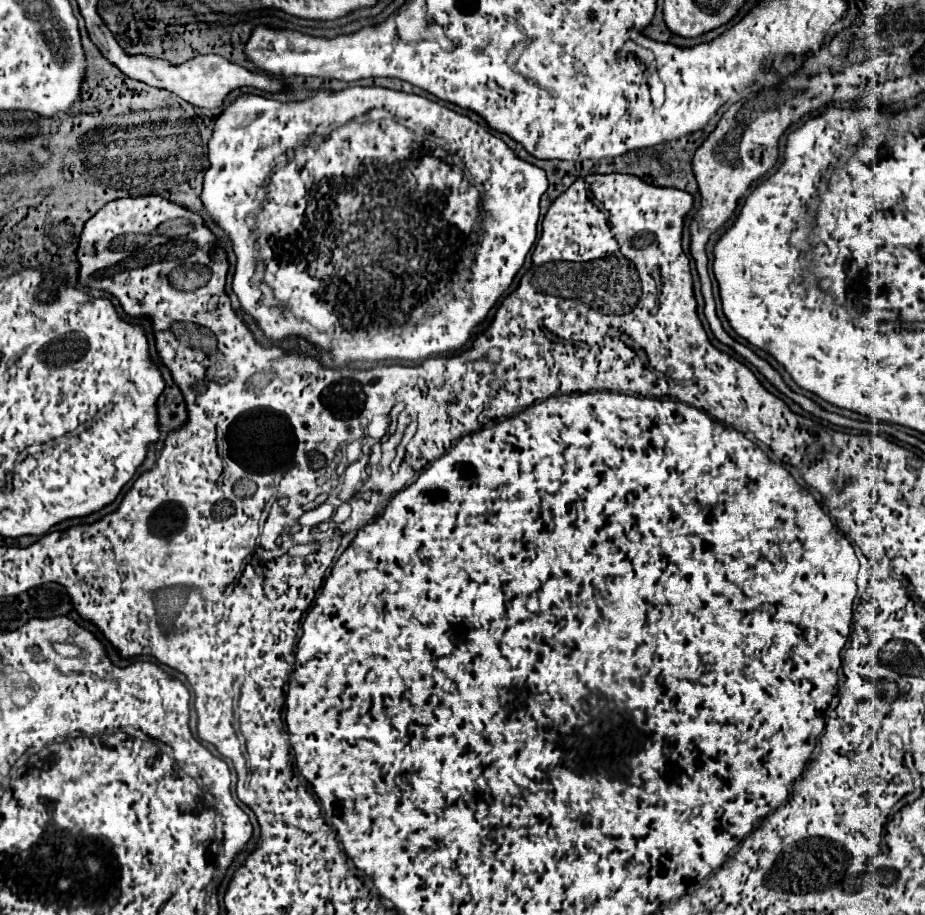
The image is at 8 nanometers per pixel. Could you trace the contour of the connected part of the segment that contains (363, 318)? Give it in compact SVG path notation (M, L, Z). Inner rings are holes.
M350 86L350 88L344 88L344 90L328 90L328 88L318 88L318 90L310 90L310 94L308 94L308 98L304 98L304 100L290 100L290 102L280 102L280 100L274 100L274 98L268 98L268 96L258 96L258 94L242 94L242 96L238 96L238 98L236 98L236 100L232 100L232 102L228 102L228 106L226 106L226 108L224 108L224 112L222 112L222 114L220 114L220 116L218 116L218 118L216 118L216 122L214 122L214 132L212 132L212 138L210 138L210 140L208 140L208 162L210 162L210 166L208 166L208 170L206 170L206 172L204 172L204 182L202 182L202 192L200 192L200 200L202 200L202 204L204 204L204 208L206 208L206 212L208 212L208 216L210 216L210 218L212 218L212 220L214 220L214 222L216 222L216 224L218 224L218 226L220 226L220 228L222 228L222 230L223 230L223 231L224 231L224 233L225 233L225 234L226 234L226 236L227 236L227 238L228 238L228 240L229 240L229 242L230 242L230 243L231 243L231 245L232 245L232 250L234 250L234 254L236 254L236 271L235 271L235 273L234 273L234 276L233 276L233 282L232 282L232 288L233 288L233 291L234 291L234 293L235 293L235 294L236 294L236 296L238 296L238 300L240 300L240 302L242 302L242 310L244 310L244 312L246 312L246 314L250 314L250 316L252 316L252 318L254 318L254 320L256 320L256 324L258 324L258 326L260 326L260 330L262 330L262 332L264 332L264 336L266 336L266 337L267 337L267 338L268 338L268 339L272 339L272 340L276 340L276 341L283 341L283 340L284 340L284 339L286 339L286 338L292 338L292 337L304 337L304 339L306 339L306 340L307 340L307 341L309 341L309 342L311 342L311 343L314 343L314 344L315 344L315 345L316 345L316 346L318 346L318 348L320 348L320 350L322 350L322 352L324 352L324 348L328 348L328 354L330 354L330 358L332 358L332 360L334 360L334 364L336 364L336 366L344 366L344 364L352 364L352 362L382 362L382 360L408 360L408 362L418 362L418 360L426 360L426 358L430 358L430 356L436 356L436 354L446 354L446 352L456 352L456 350L462 350L462 348L464 348L464 344L466 344L466 342L468 342L468 340L470 340L470 336L472 336L472 330L474 330L474 328L476 328L476 326L480 326L480 324L482 324L482 322L484 322L484 320L486 320L486 316L488 316L488 312L490 312L490 308L492 308L492 306L494 306L494 304L496 304L496 302L498 302L498 298L500 298L500 296L502 296L502 294L504 294L504 290L506 290L506 288L510 288L510 284L512 284L512 280L514 280L514 276L516 276L516 274L518 274L518 270L520 270L520 268L522 268L522 264L524 264L524 262L526 262L526 256L528 256L528 252L530 252L530 250L532 250L532 246L534 246L534 242L536 242L536 224L538 224L538 204L540 204L540 198L542 198L542 194L544 194L544 192L546 192L546 190L548 190L548 178L546 178L546 172L544 172L544 170L542 170L542 168L538 168L538 166L534 166L534 164L530 164L530 162L526 162L526 160L520 160L520 158L518 158L518 156L516 156L516 154L514 154L514 152L512 152L512 150L510 150L510 148L508 148L508 146L506 146L506 142L504 142L504 140L502 140L502 138L500 138L500 136L494 136L494 134L492 134L492 132L490 132L490 130L488 130L488 128L486 128L486 126L482 126L482 124L480 124L480 122L476 122L476 120L472 120L472 118L470 118L470 116L466 116L466 114L458 114L458 112L454 112L454 110L450 110L450 108L446 108L446 106L442 106L442 104L440 104L440 102L434 102L434 100L430 100L430 98L426 98L426 96L418 96L418 94L406 94L406 92L392 92L392 90L390 90L390 88L382 88L382 86ZM372 108L386 108L386 110L388 110L388 112L390 112L390 114L388 114L388 116L396 116L396 118L398 118L398 120L396 120L396 118L384 118L384 120L368 120L368 122L366 122L366 120L364 120L364 118L360 118L360 116L364 116L364 114L366 114L366 112L368 112L368 110L372 110ZM318 126L334 126L334 128L336 128L336 126L338 126L338 128L336 128L336 130L332 130L332 132L330 132L330 136L320 136L320 134L318 134L318 132L316 132L316 128L318 128ZM428 137L429 137L429 138L432 138L432 139L433 139L433 138L434 138L434 139L435 139L435 138L436 138L436 146L428 146ZM288 148L296 148L296 150L294 150L294 154L292 154L292 158L290 158L290 160L288 160ZM444 148L446 148L446 150L448 150L448 152L452 152L452 154L456 154L456 156L458 156L458 158L462 158L462 162L464 162L464 164L466 164L466 168L468 168L468 172L470 172L470 174L472 174L472 180L474 180L474 182L478 182L478 184L480 184L480 186L482 186L482 202L480 202L480 192L478 192L478 188L476 188L476 186L474 186L474 184L472 184L472 182L470 182L470 180L468 180L468 178L466 178L466 176L464 176L464 170L462 170L462 168L460 168L460 166L458 166L458 164L456 164L456 160L454 160L454 156L452 156L452 154L448 154L448 152L446 152L446 150L444 150ZM284 160L288 160L288 164L286 164L286 166L284 166L284 168L280 168L280 170L276 170L276 172L274 172L274 174L272 174L272 176L270 176L270 180L268 180L268 184L266 184L266 200L264 200L264 204L262 204L262 210L260 210L260 212L258 212L258 214L256 214L256 220L254 220L254 229L252 229L252 228L250 228L250 227L249 227L249 226L248 226L248 225L247 225L247 224L246 224L246 216L244 216L244 215L242 215L242 206L251 206L251 201L253 201L253 200L254 200L254 198L256 198L256 192L258 192L258 188L260 188L260 184L264 184L264 176L268 176L268 172L272 172L272 168L278 168L278 164L284 164ZM420 196L424 196L424 200L428 200L428 204L432 204L432 228L440 228L440 236L444 236L444 240L448 240L448 244L440 244L440 260L432 260L432 246L428 246L428 224L426 224L426 222L428 222L428 220L430 220L430 212L420 212ZM256 260L258 260L258 270L262 270L262 278L260 278L260 286L266 286L266 288L268 288L268 292L270 292L270 296L272 296L272 298L274 298L274 302L276 302L276 304L274 304L274 308L270 308L270 306L268 306L268 304L266 304L266 302L264 302L264 294L262 294L262 288L260 288L260 286L252 286L252 284L250 284L250 276L252 276L252 274L254 274L254 270L256 270L256 266L254 266L254 264L256 264Z

